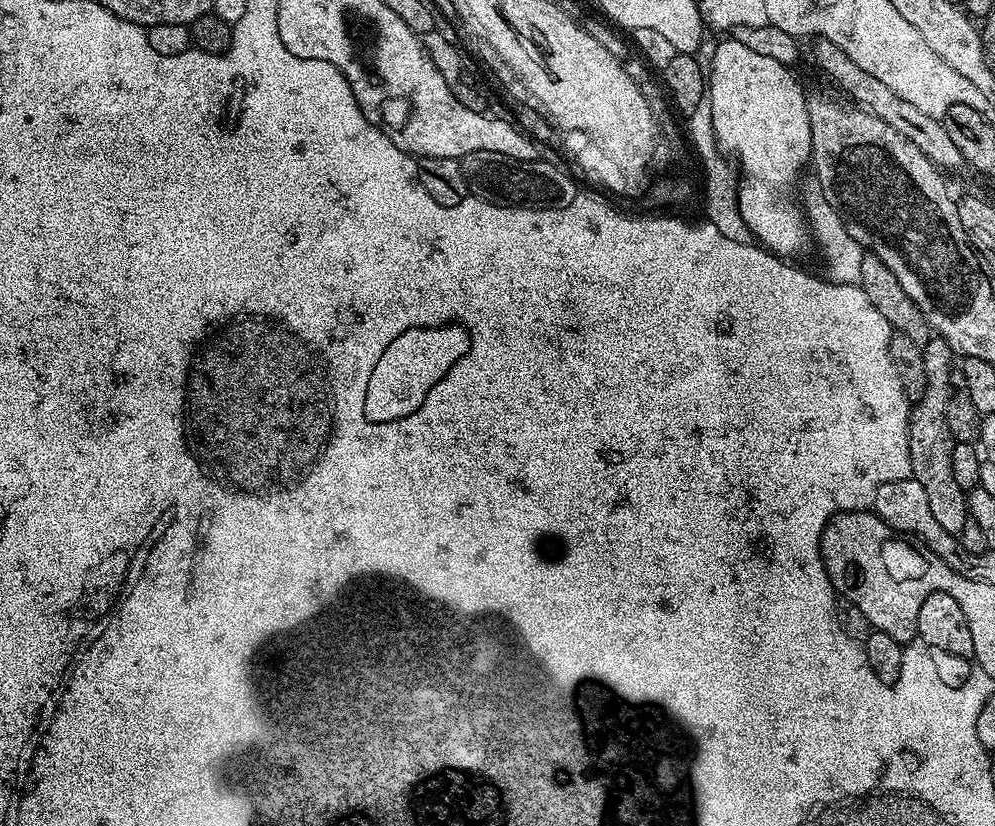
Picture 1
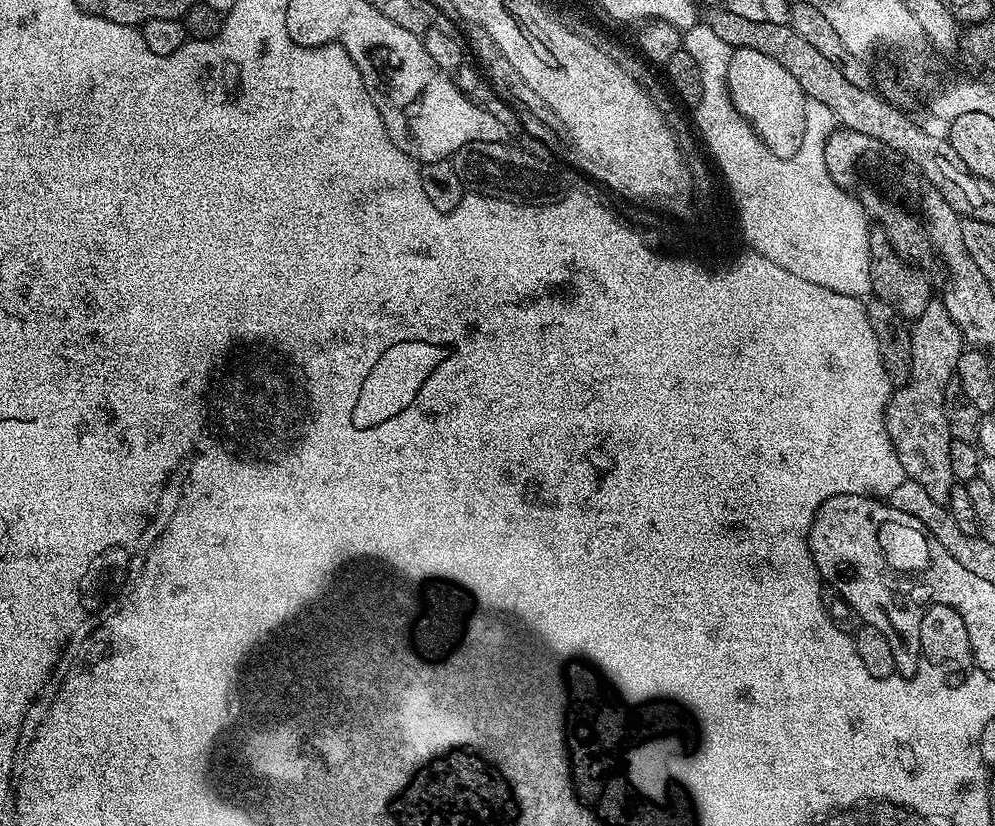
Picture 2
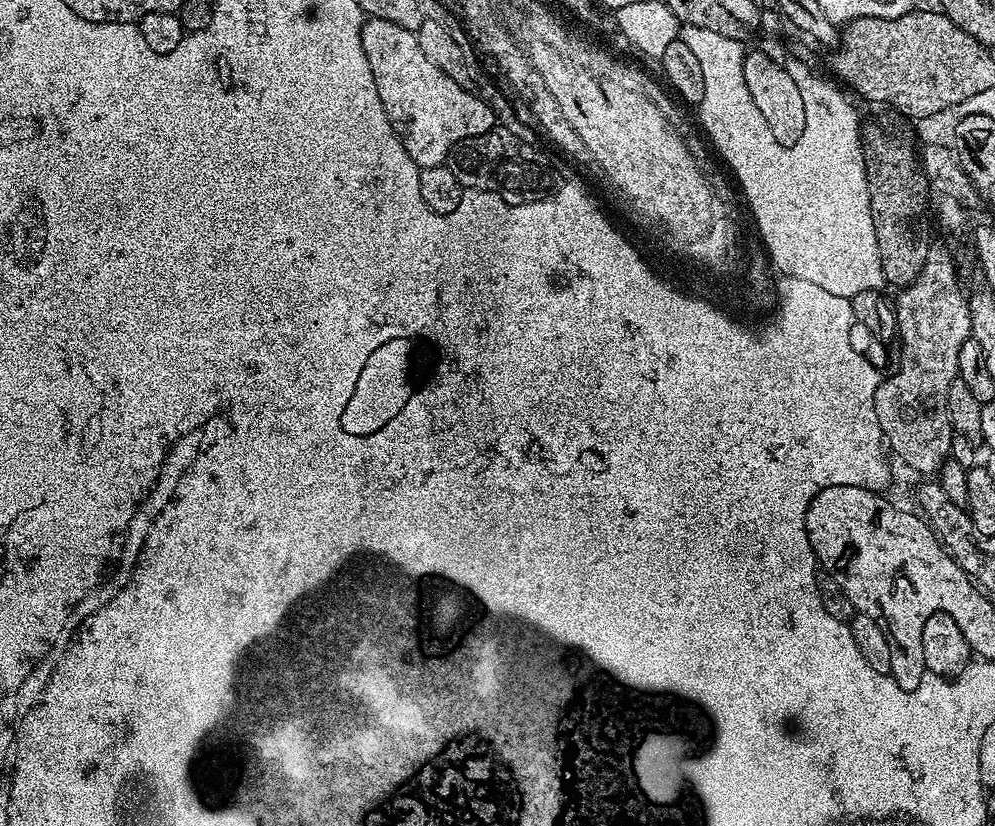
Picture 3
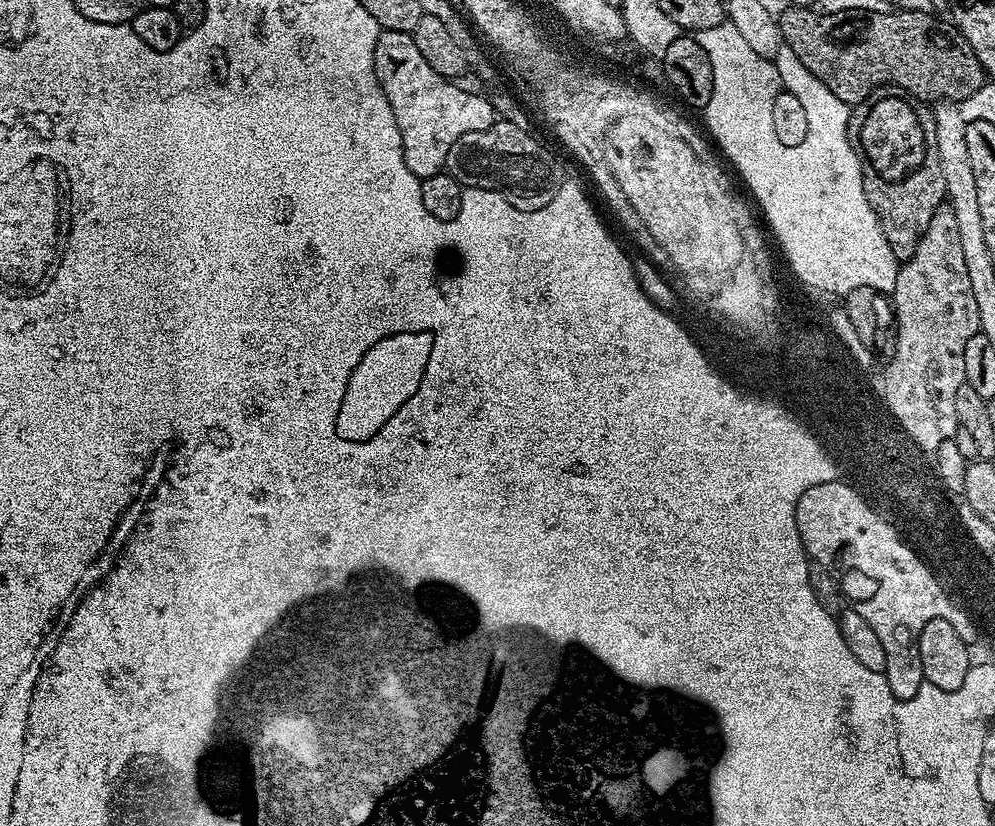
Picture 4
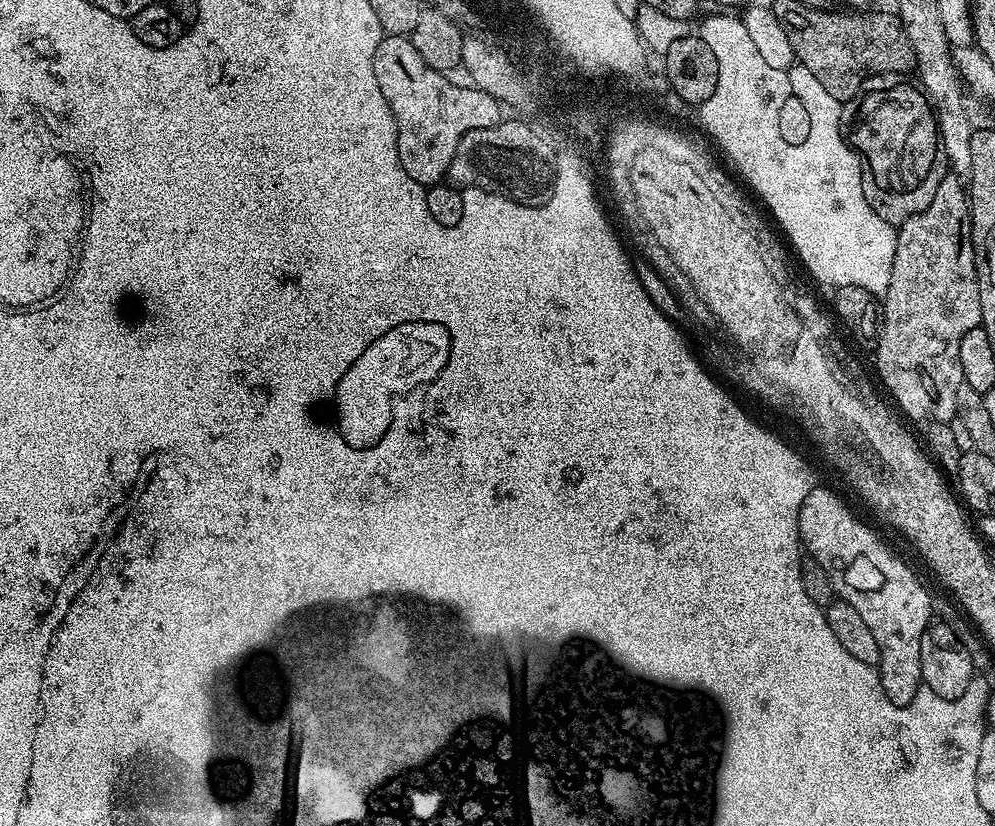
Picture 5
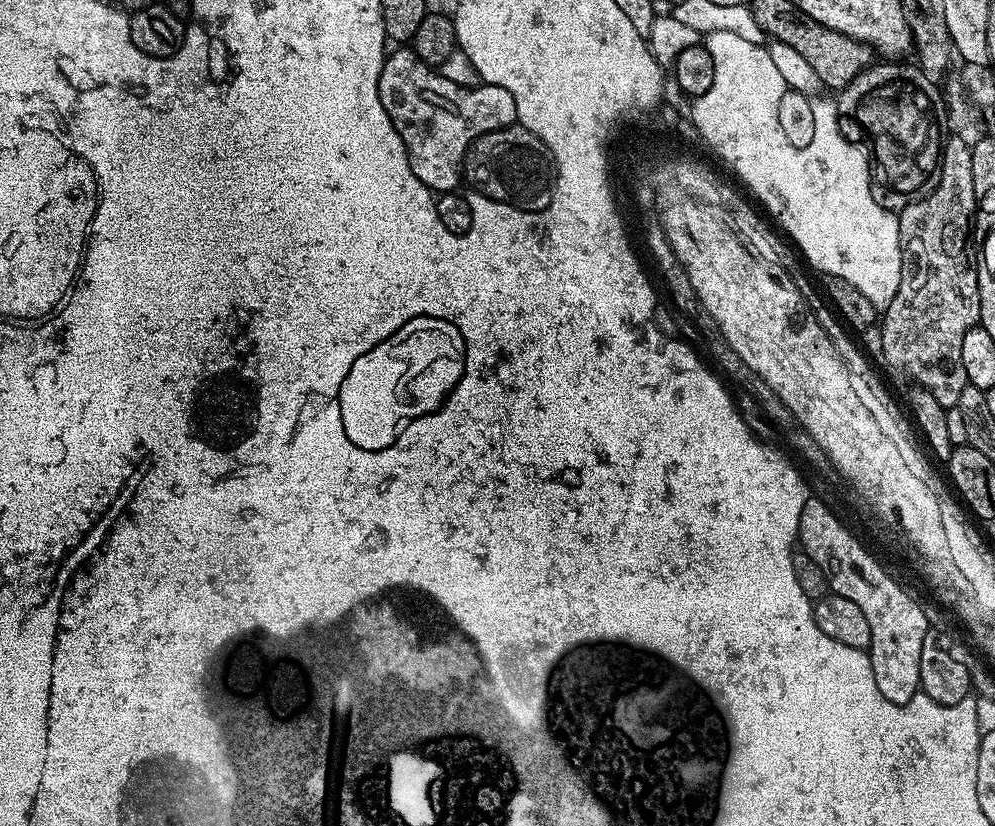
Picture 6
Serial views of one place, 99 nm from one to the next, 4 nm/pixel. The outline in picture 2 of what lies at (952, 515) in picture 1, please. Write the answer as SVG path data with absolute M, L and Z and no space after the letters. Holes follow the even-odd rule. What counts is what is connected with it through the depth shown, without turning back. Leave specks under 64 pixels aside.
M929 302L919 318L911 321L912 376L892 393L884 414L890 442L902 462L907 479L918 482L934 502L947 505L952 496L950 446L953 439L946 422L946 386L956 374L958 358L966 350L964 335L958 330L954 318L939 302Z

